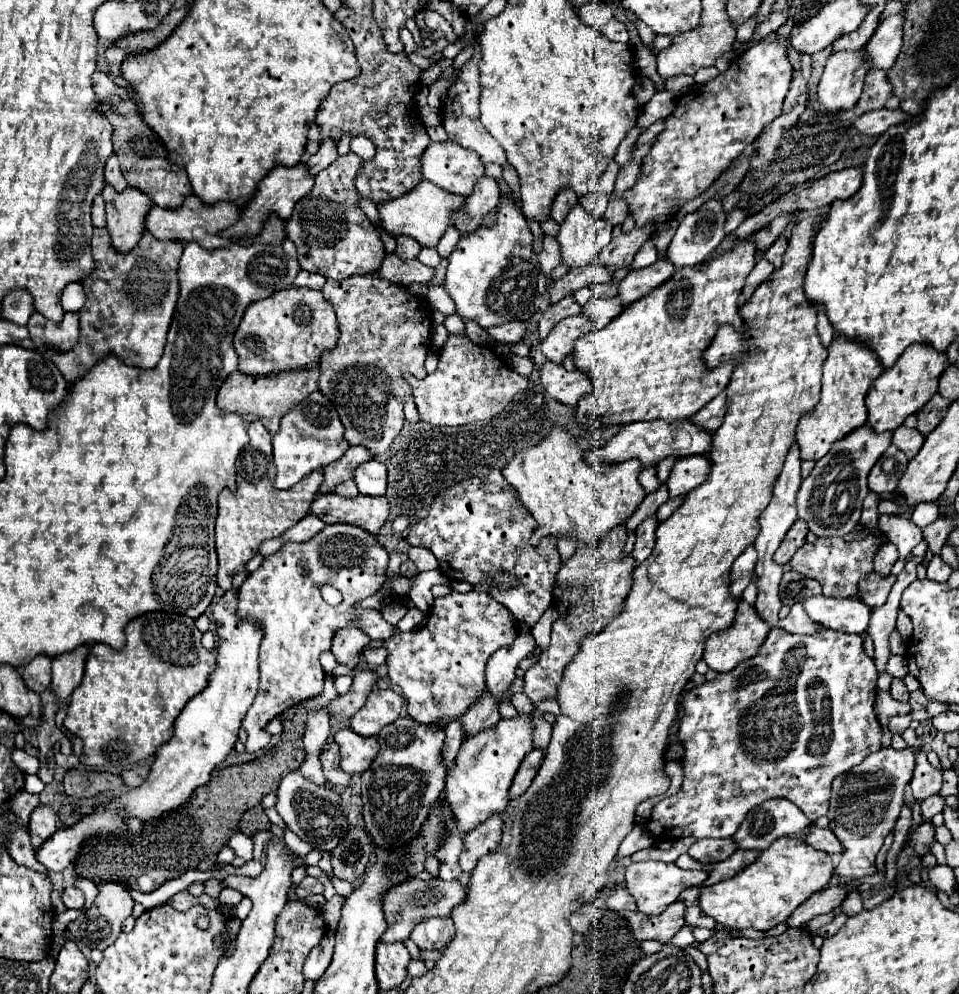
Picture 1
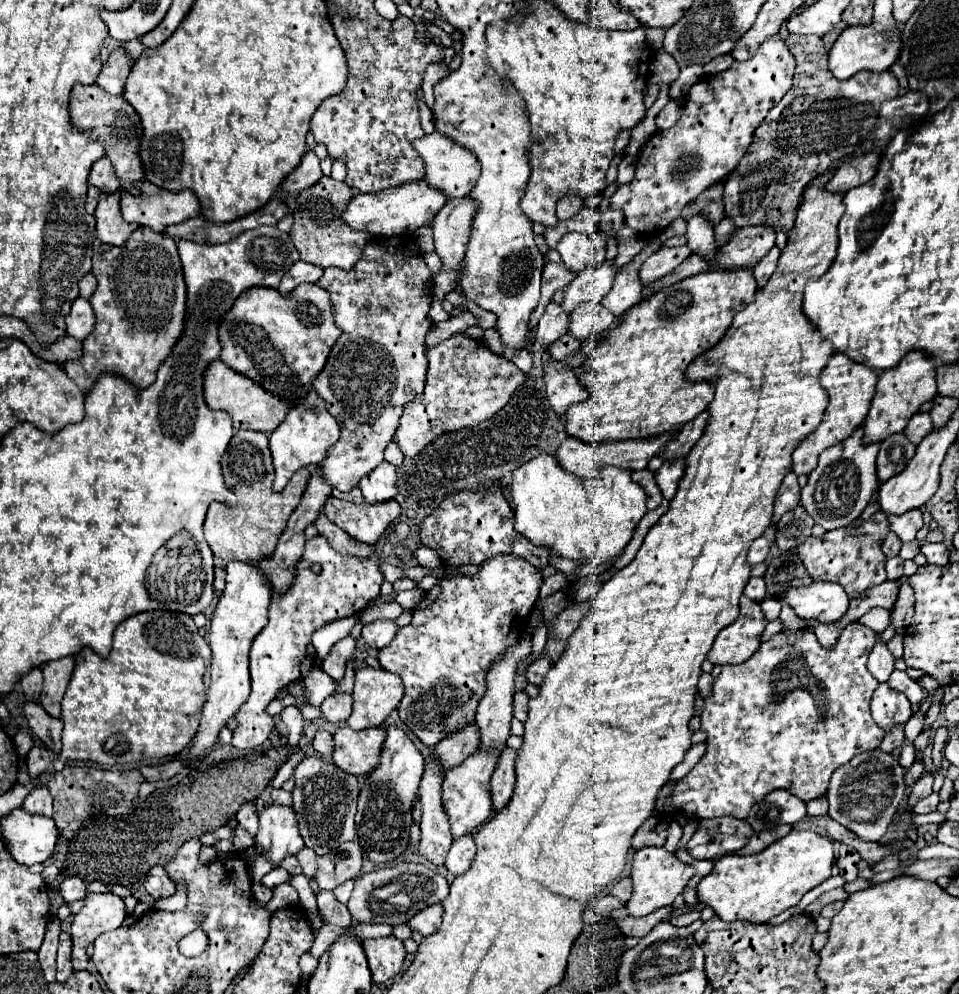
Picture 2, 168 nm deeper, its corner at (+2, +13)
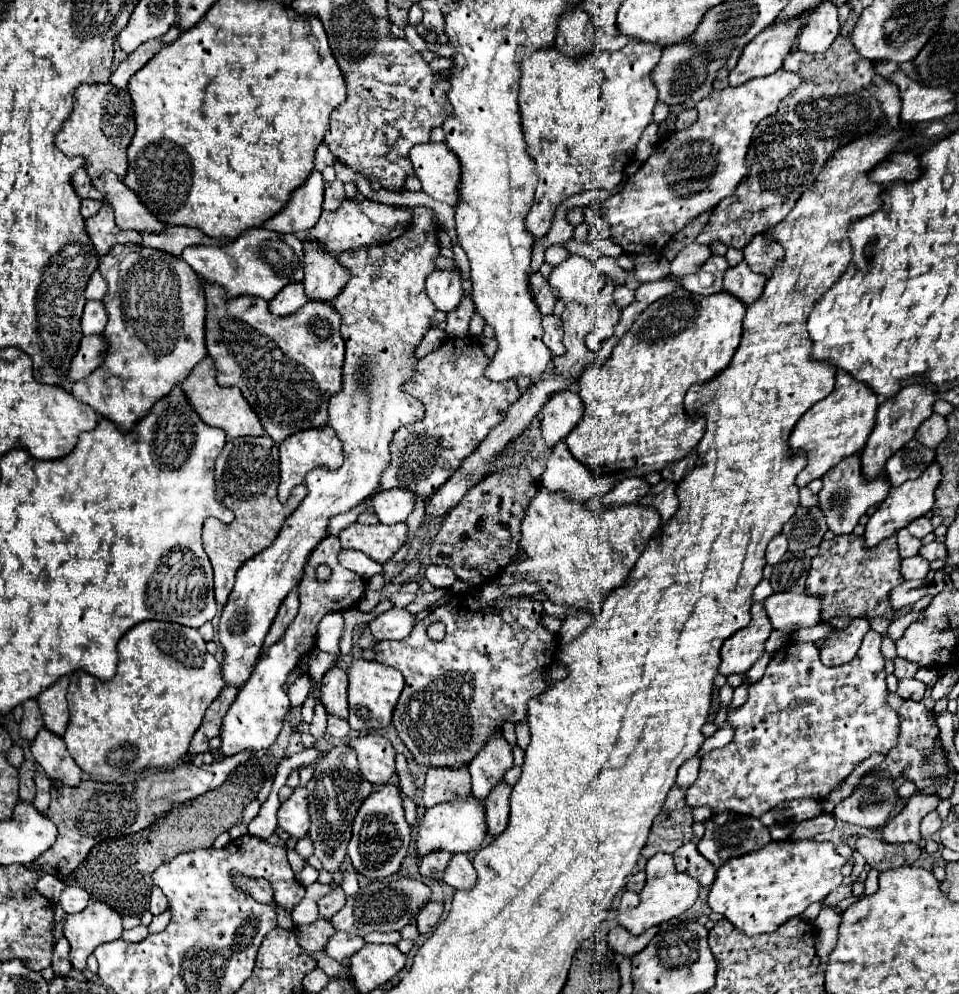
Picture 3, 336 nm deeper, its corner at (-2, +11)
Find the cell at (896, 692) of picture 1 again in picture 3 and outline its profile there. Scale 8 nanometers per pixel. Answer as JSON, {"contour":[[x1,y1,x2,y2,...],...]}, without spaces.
{"contour":[[900,679,898,681,898,691,902,699,912,699,912,701,922,701,926,695,926,685,916,679]]}

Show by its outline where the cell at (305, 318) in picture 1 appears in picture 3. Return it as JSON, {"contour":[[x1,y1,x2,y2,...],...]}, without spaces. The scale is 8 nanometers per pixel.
{"contour":[[204,285,206,289,206,347,214,357,218,383,242,389,248,403,260,415,266,435,282,443,288,435,304,427,322,427,328,423,328,399,340,389,344,339,340,337,340,315,326,301,308,301,292,315,278,317,268,311,268,301,244,295,234,301,222,299,222,289]]}

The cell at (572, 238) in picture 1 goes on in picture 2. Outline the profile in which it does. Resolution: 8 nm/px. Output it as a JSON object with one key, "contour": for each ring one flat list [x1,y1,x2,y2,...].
{"contour":[[566,233,556,251,562,257,562,265,574,273,580,269,602,265,606,257,606,235,582,235,582,233]]}

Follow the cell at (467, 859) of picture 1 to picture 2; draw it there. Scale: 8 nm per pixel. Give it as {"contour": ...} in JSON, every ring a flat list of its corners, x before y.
{"contour":[[472,835,460,837,460,839,456,839,452,843,452,847,448,851,448,857,444,861,444,867,448,869,448,873,458,877,458,875,462,875,462,873,466,873,470,869,474,853,476,853,476,845,474,845]]}

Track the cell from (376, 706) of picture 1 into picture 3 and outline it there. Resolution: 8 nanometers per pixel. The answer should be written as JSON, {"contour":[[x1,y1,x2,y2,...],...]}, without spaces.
{"contour":[[354,659,348,669,348,703,350,717,348,723,356,731,376,731,392,721,392,711,398,703,398,697,404,689,404,677,398,669,382,665,378,661]]}

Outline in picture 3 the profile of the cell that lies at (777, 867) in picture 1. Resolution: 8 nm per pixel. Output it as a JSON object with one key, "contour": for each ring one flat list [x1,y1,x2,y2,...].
{"contour":[[772,841,758,851,728,859,716,873,708,895,708,905,714,913,724,915,744,935,770,933,780,927,780,923,786,923,788,919,800,915,810,903,824,901,824,897,842,883,844,875,840,873,840,867,844,865,844,861,846,859,838,855,832,841]]}

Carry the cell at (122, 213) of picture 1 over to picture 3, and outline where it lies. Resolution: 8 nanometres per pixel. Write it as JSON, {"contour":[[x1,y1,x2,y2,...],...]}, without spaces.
{"contour":[[104,201,102,209,94,217,86,219,86,231,92,239,98,255,108,253,118,243,128,245,128,243,140,243,142,241,142,235,138,231,120,231,116,227,114,209,108,201]]}

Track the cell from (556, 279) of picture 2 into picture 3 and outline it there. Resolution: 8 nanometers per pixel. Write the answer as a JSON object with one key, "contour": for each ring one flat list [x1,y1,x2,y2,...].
{"contour":[[538,271,532,273,532,289,536,295,536,303,542,311,542,315,550,315,554,311,554,303,556,303,556,291,552,291,548,279]]}

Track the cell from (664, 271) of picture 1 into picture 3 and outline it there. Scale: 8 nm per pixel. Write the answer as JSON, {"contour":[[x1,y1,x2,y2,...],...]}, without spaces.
{"contour":[[690,243,688,247,684,247,672,261,670,261,670,273,676,277,684,277,690,273,696,273,700,263,706,263,710,255,710,247,708,245,698,245,698,243]]}

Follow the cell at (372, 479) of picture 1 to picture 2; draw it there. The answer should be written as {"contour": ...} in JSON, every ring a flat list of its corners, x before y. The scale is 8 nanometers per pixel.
{"contour":[[382,461,368,477,360,481,360,491,366,499,366,503,384,503,396,497,398,485,396,485,396,467]]}

